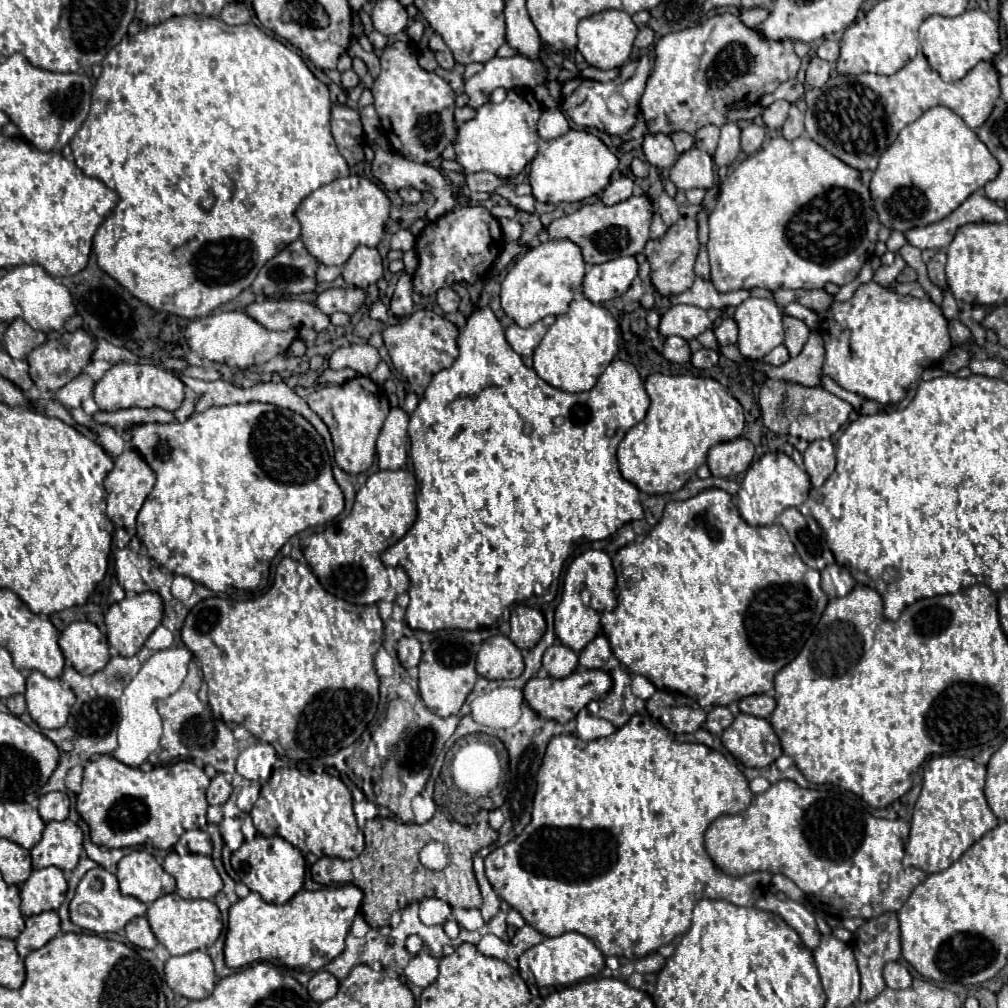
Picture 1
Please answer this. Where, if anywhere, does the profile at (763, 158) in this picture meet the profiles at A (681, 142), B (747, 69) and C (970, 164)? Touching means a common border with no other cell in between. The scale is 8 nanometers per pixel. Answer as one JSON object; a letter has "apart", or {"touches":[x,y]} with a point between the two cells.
{"A":"apart","B":"apart","C":{"touches":[873,207]}}

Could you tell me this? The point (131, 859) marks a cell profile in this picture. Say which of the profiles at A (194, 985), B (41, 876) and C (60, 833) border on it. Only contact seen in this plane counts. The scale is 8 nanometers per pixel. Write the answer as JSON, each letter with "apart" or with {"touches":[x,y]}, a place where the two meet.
{"A":"apart","B":"apart","C":"apart"}

